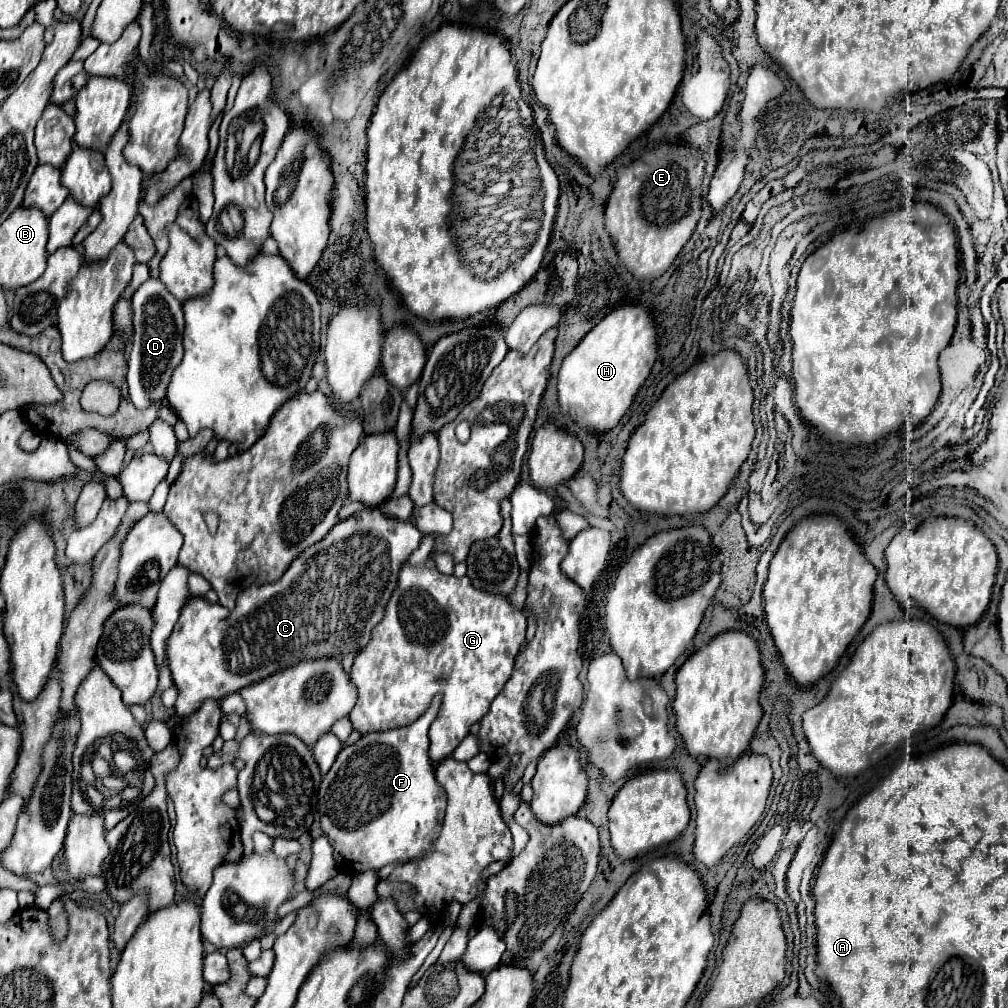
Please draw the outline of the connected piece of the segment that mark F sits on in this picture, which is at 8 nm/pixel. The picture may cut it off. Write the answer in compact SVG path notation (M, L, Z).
M436 695L426 713L412 725L368 733L354 745L344 747L322 779L318 793L322 831L334 843L334 857L338 865L350 869L350 873L380 869L388 863L412 861L416 857L424 857L424 853L430 853L432 843L440 833L446 809L446 793L436 781L434 763L428 757L428 729L440 711L440 699L442 697Z

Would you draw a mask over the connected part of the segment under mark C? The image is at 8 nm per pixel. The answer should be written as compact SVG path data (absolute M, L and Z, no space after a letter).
M364 509L338 521L322 541L292 561L278 581L250 585L250 595L240 595L234 611L190 597L166 641L168 667L178 689L178 717L196 713L206 699L220 701L304 659L360 653L370 641L370 631L384 617L400 567L420 539L422 533L412 521L386 517L380 509Z

